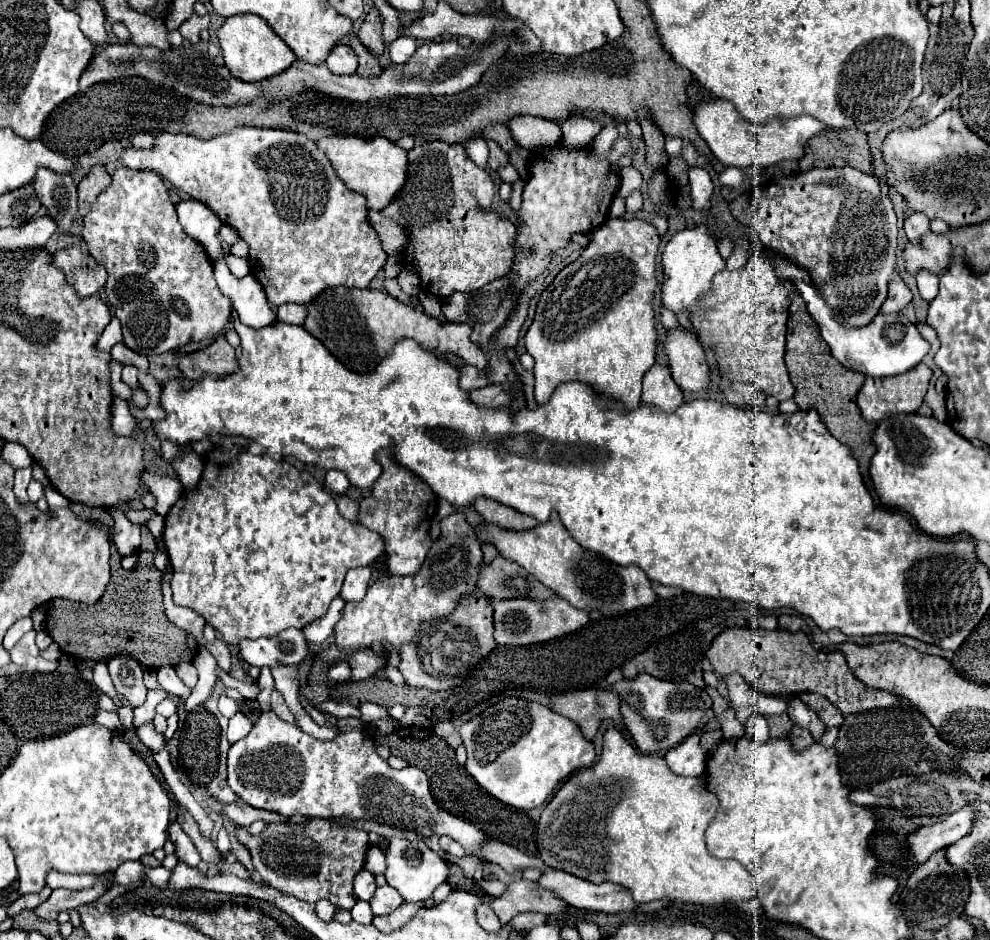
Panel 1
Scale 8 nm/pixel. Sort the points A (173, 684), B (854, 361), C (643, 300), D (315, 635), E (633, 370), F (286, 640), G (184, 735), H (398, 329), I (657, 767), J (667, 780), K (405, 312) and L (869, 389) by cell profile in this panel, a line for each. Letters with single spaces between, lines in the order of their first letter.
A
B
C E
D
F
G
H K
I J
L

